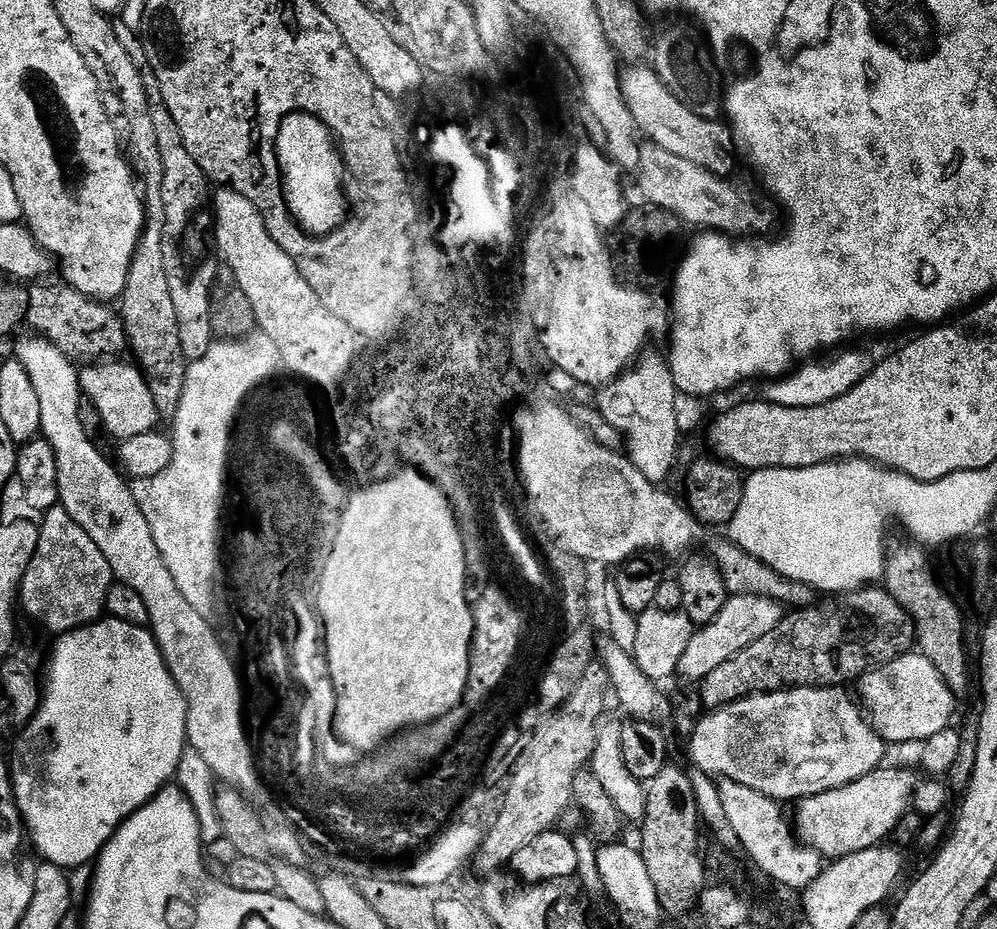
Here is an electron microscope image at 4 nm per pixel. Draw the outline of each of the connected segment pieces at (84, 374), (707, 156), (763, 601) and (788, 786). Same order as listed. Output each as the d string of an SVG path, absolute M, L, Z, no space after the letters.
M97 362L85 367L80 372L80 391L98 410L104 423L104 432L121 441L153 431L157 427L156 419L161 419L162 413L157 410L154 396L150 394L144 373L139 367L131 363L116 363L120 362Z
M628 66L619 73L620 97L626 102L637 129L651 143L670 150L678 158L686 158L713 172L716 176L731 177L736 168L737 153L734 151L732 130L727 123L707 120L699 116L695 107L684 104L660 80L660 75L651 66Z
M729 595L726 606L722 606L718 618L693 631L677 668L679 677L694 684L702 682L711 671L722 666L723 662L730 662L730 658L734 658L735 654L746 650L746 646L758 642L758 638L766 638L766 634L770 634L770 630L774 630L774 626L778 626L778 622L782 622L785 615L785 605L779 604L777 600L761 596Z
M843 687L839 688L784 688L781 692L760 692L756 696L748 696L745 700L736 700L732 704L726 704L721 708L709 711L701 715L696 721L696 728L692 731L690 739L687 741L688 752L692 755L691 763L700 768L706 775L720 780L733 780L742 786L750 786L750 790L758 790L763 796L768 796L771 800L781 802L799 802L808 796L822 794L826 790L838 790L838 786L846 786L850 782L860 780L866 774L870 774L875 768L881 767L885 763L884 751L886 745L877 736L872 725L868 723L859 703L847 696Z

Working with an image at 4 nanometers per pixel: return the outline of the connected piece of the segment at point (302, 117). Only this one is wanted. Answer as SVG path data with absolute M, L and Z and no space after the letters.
M308 113L286 116L279 128L276 157L279 158L284 200L299 227L316 236L335 232L347 219L348 203L343 155L329 128Z

